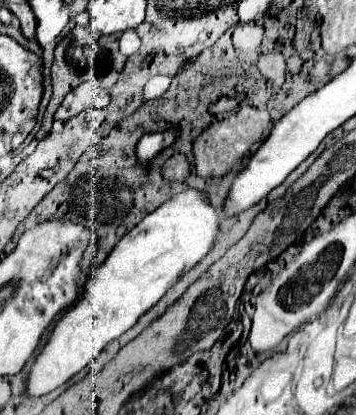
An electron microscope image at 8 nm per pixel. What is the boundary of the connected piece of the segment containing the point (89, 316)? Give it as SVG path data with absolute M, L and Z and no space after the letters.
M187 189L125 233L107 259L89 275L83 297L55 323L45 347L31 365L25 393L31 397L47 395L85 369L105 345L131 329L165 295L185 267L193 267L209 253L217 229L217 207L205 193Z

